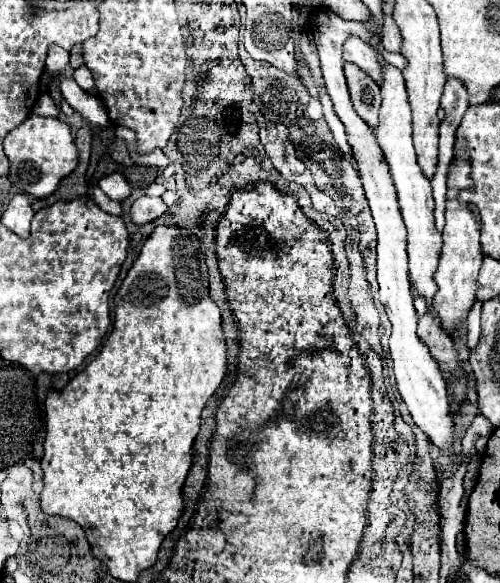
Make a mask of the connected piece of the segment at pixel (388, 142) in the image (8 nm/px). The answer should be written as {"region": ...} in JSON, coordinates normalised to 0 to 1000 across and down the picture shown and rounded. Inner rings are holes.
{"region":[[[770,110],[766,120],[766,178],[762,178],[762,209],[746,223],[758,250],[770,261],[770,274],[782,288],[782,305],[794,319],[794,336],[798,336],[798,353],[802,367],[814,388],[818,401],[818,419],[814,419],[814,436],[818,436],[818,473],[822,487],[830,494],[830,508],[850,511],[854,518],[854,535],[866,542],[866,552],[886,563],[886,552],[878,552],[878,539],[870,539],[870,528],[862,525],[862,511],[870,508],[870,456],[878,453],[878,429],[886,422],[882,398],[870,391],[870,374],[866,374],[866,333],[862,333],[862,312],[842,298],[842,288],[830,271],[826,257],[826,237],[822,237],[822,182],[814,172],[814,154],[810,154],[810,137],[798,117]]]}

